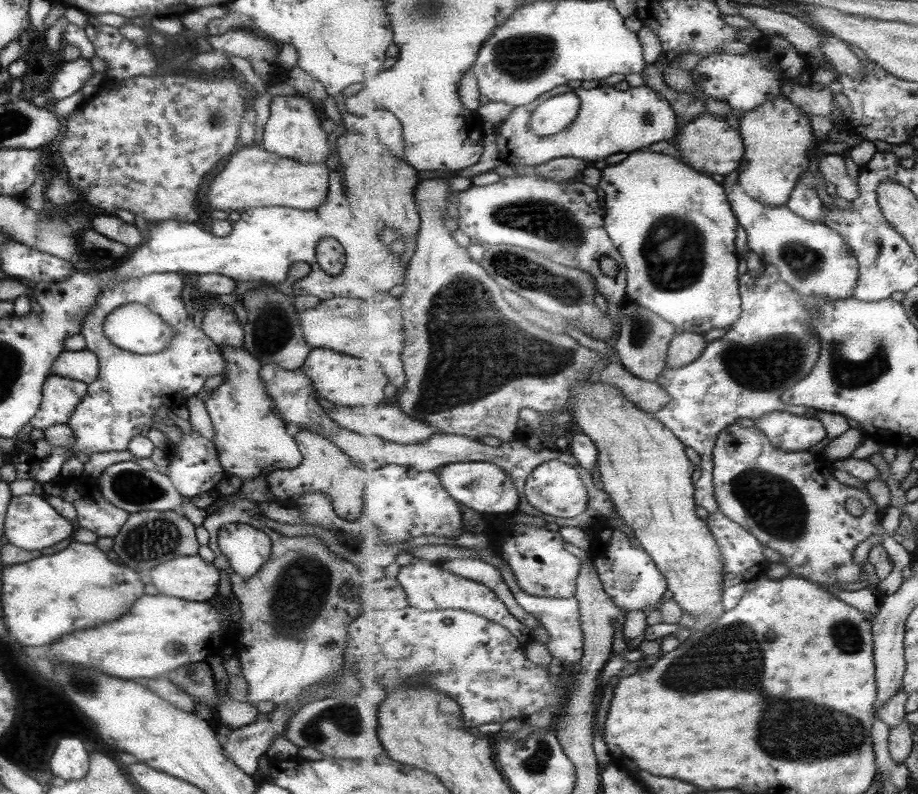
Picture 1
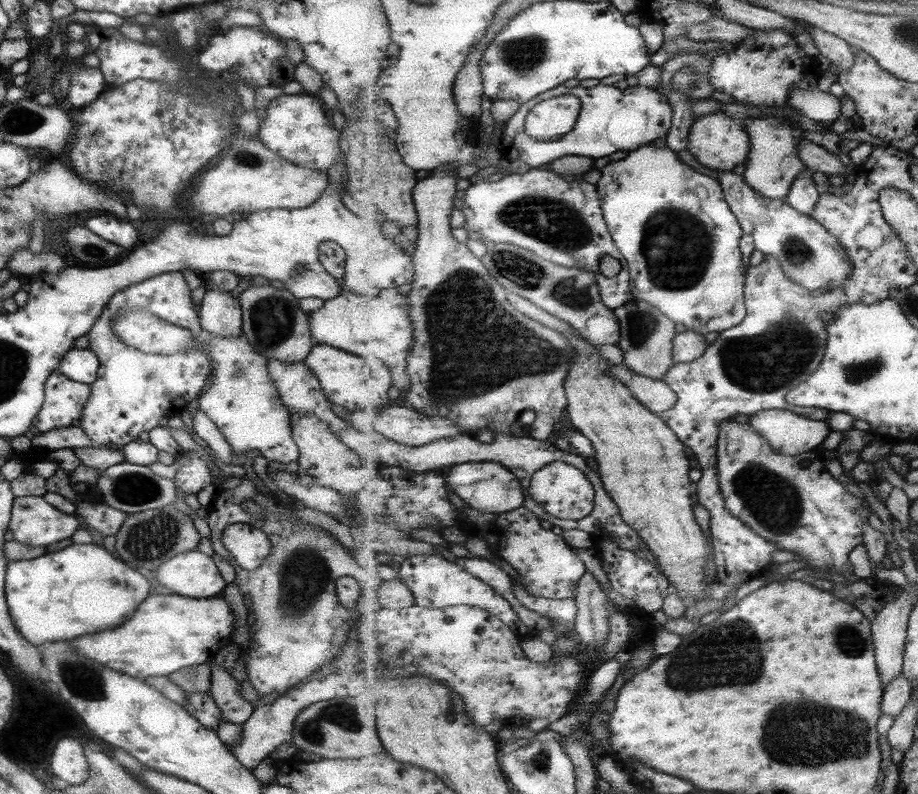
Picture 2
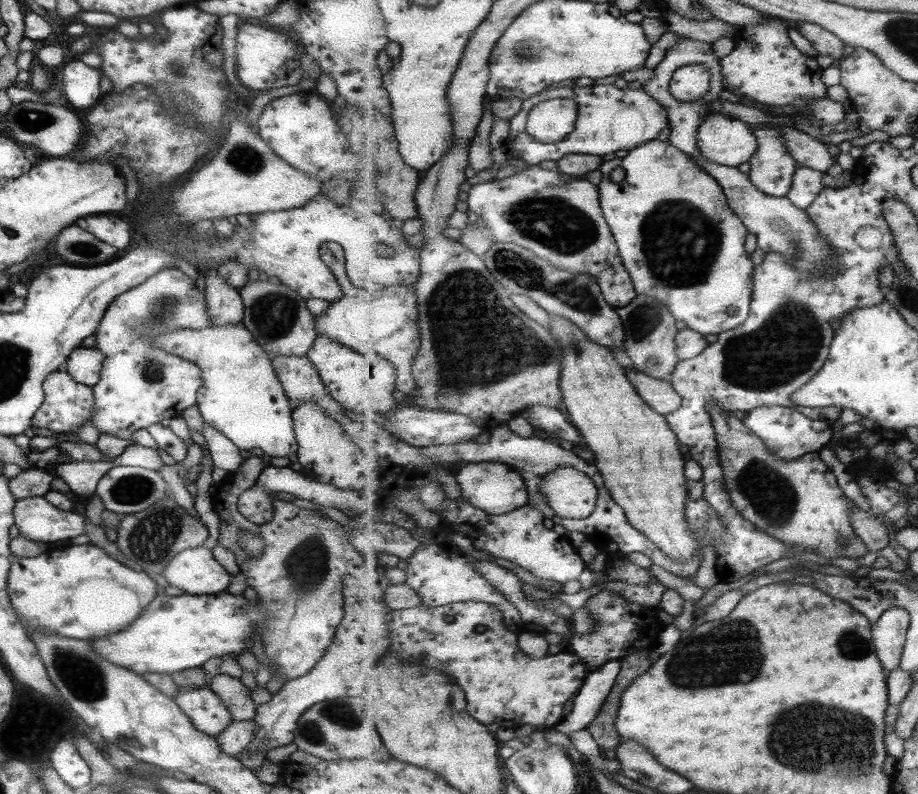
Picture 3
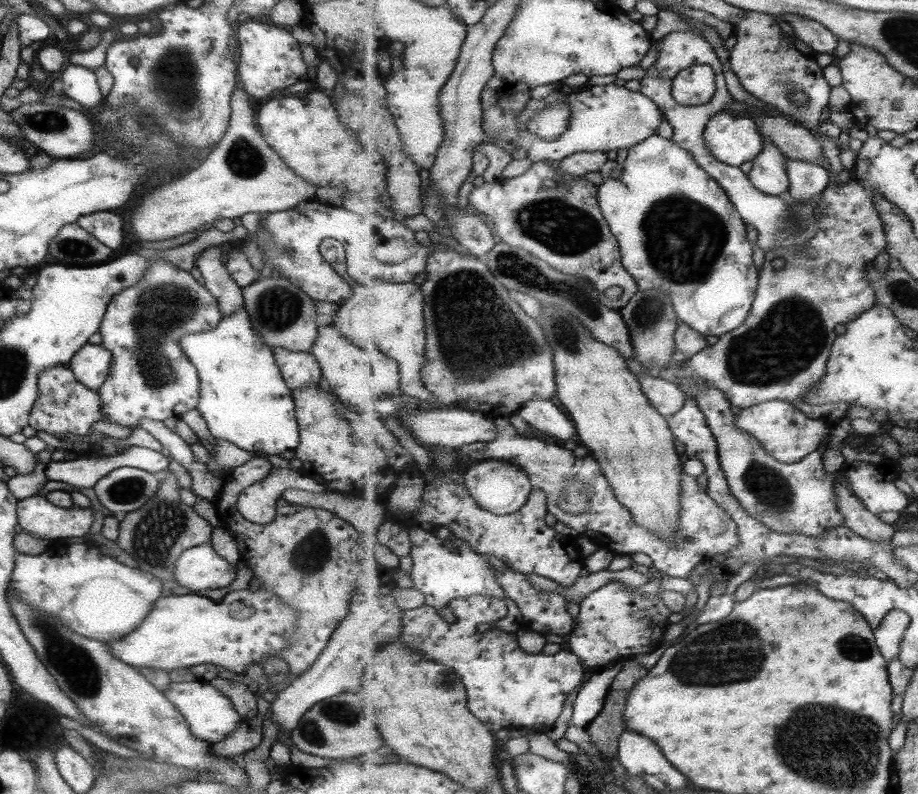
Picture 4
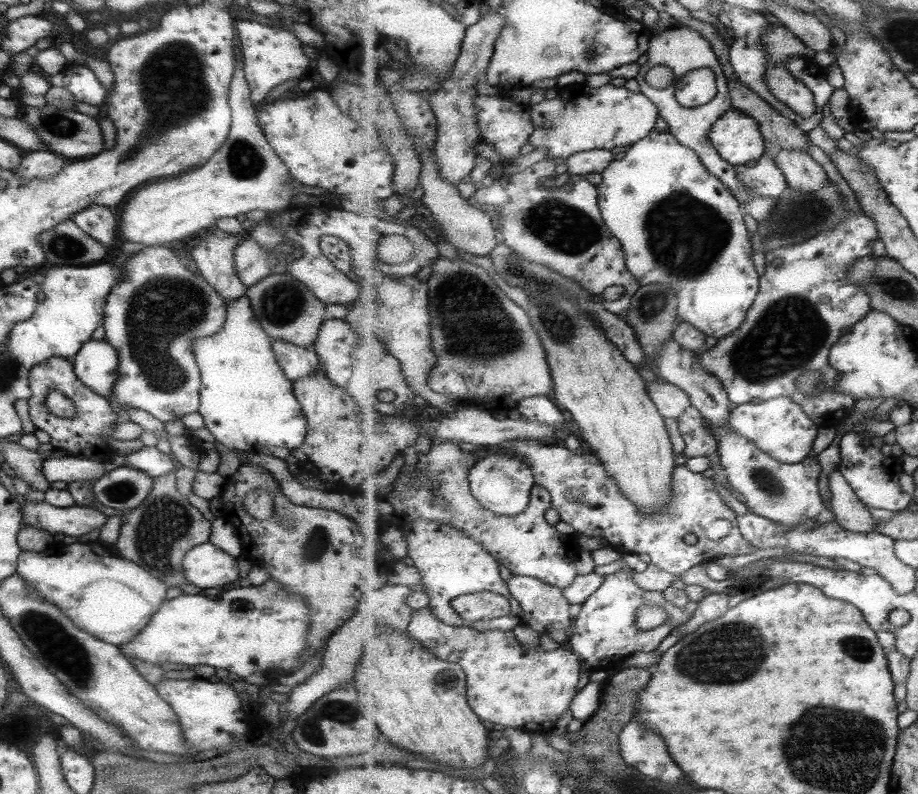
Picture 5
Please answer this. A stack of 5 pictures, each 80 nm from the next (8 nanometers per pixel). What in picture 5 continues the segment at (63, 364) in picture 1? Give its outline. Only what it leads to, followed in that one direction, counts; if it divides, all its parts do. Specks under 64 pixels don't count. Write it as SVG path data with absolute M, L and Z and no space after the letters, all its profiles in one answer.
M85 341L70 359L72 370L83 386L107 399L117 383L117 354L107 341Z

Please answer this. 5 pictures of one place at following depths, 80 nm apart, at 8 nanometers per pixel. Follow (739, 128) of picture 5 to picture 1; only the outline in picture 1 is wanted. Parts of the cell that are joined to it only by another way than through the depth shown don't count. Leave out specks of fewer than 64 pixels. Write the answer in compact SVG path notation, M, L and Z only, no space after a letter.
M705 112L694 121L686 123L677 136L677 146L683 162L698 170L700 173L721 174L726 176L733 170L739 170L743 155L746 154L746 144L739 130L723 117L710 115Z

